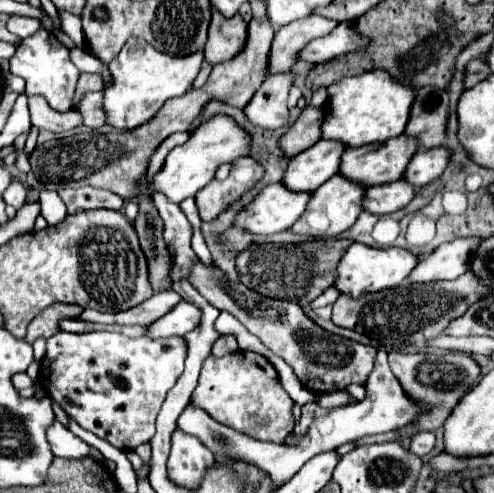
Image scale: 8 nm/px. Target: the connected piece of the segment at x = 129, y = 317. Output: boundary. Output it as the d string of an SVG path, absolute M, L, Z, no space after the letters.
M166 289L166 291L154 293L148 301L144 301L138 307L132 307L128 311L102 313L102 311L94 311L94 309L84 309L78 315L78 319L94 321L94 323L108 323L108 325L112 325L112 323L118 323L118 325L150 325L156 319L160 319L162 315L166 315L178 301L180 301L180 295L174 293L172 289Z

